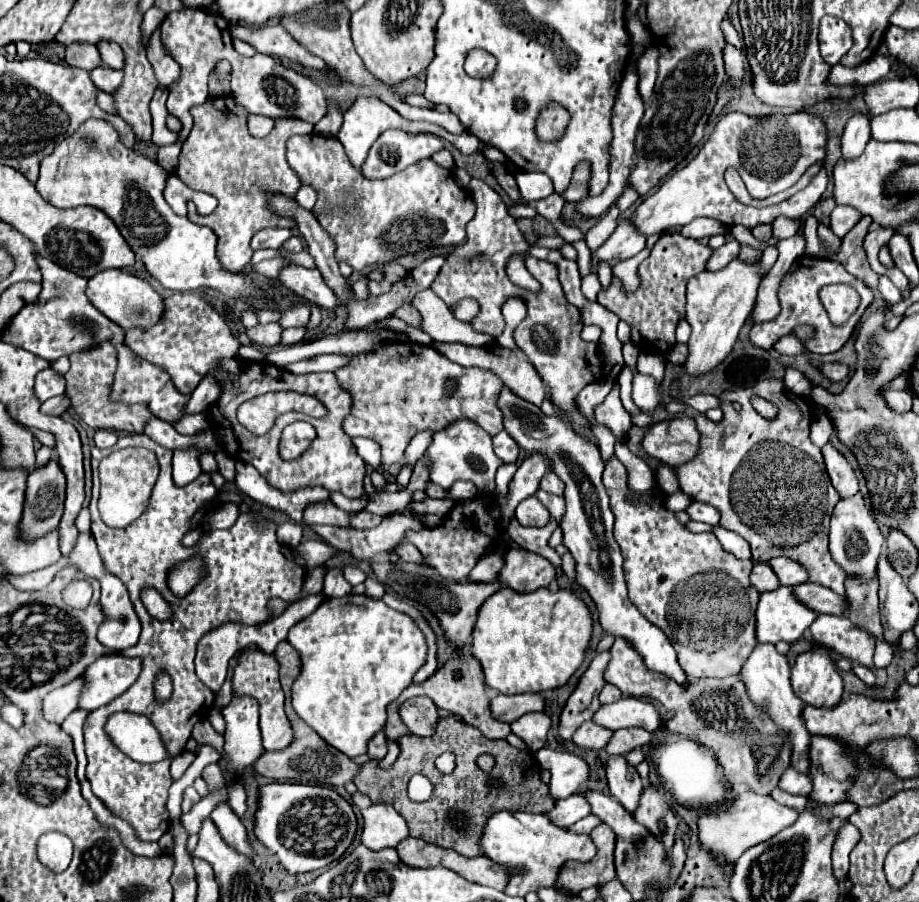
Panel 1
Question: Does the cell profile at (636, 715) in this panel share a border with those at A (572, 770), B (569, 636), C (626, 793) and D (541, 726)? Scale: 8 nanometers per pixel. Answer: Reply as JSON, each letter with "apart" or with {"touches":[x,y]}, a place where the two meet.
{"A":"apart","B":"apart","C":"apart","D":"apart"}

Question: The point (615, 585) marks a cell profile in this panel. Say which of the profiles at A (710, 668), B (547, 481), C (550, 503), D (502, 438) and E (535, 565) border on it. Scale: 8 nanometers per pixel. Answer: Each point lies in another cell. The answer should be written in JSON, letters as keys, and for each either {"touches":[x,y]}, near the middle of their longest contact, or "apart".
{"A":{"touches":[626,582]},"B":{"touches":[560,481]},"C":{"touches":[564,508]},"D":{"touches":[513,438]},"E":"apart"}

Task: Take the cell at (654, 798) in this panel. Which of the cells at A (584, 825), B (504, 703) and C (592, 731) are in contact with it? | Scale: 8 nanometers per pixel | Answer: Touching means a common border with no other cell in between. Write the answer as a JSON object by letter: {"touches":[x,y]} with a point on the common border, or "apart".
{"A":"apart","B":"apart","C":"apart"}

